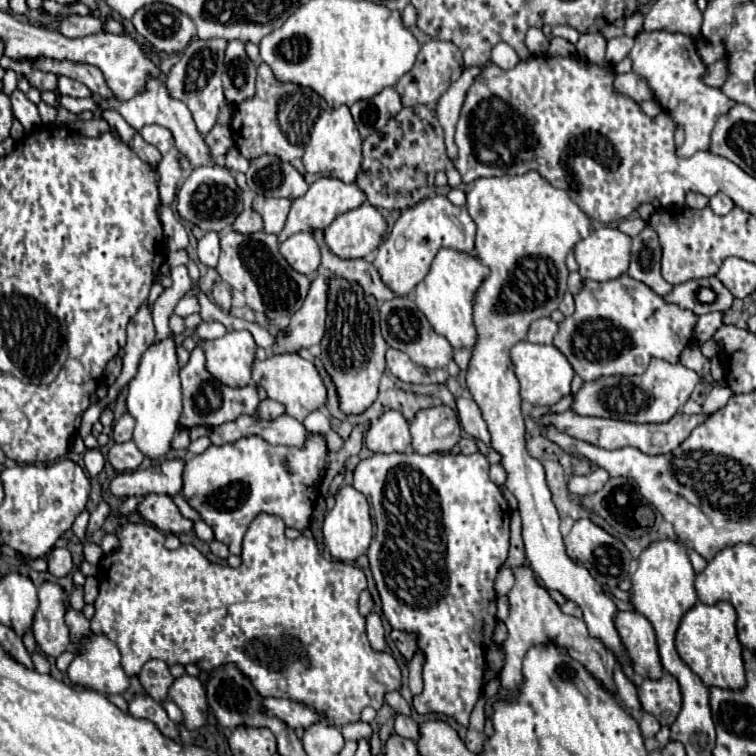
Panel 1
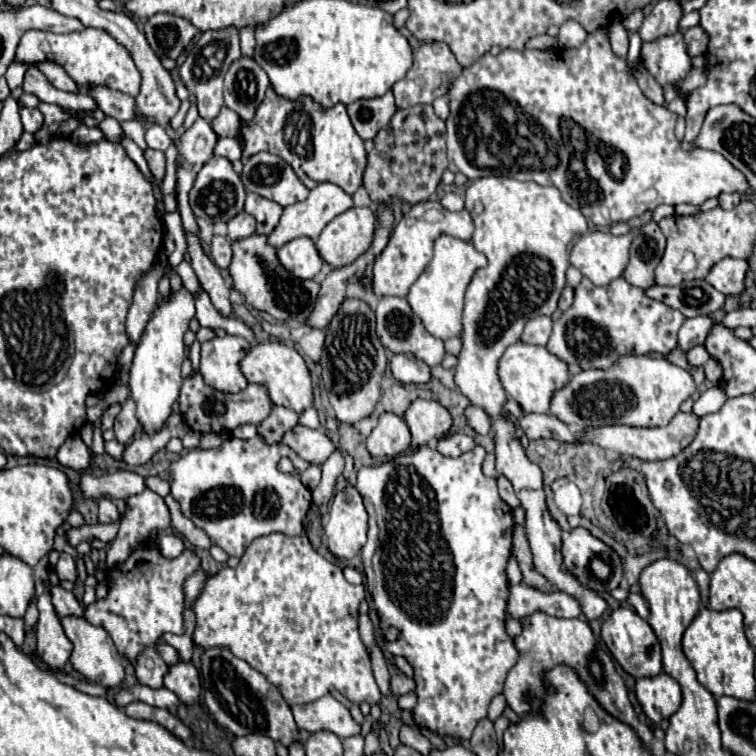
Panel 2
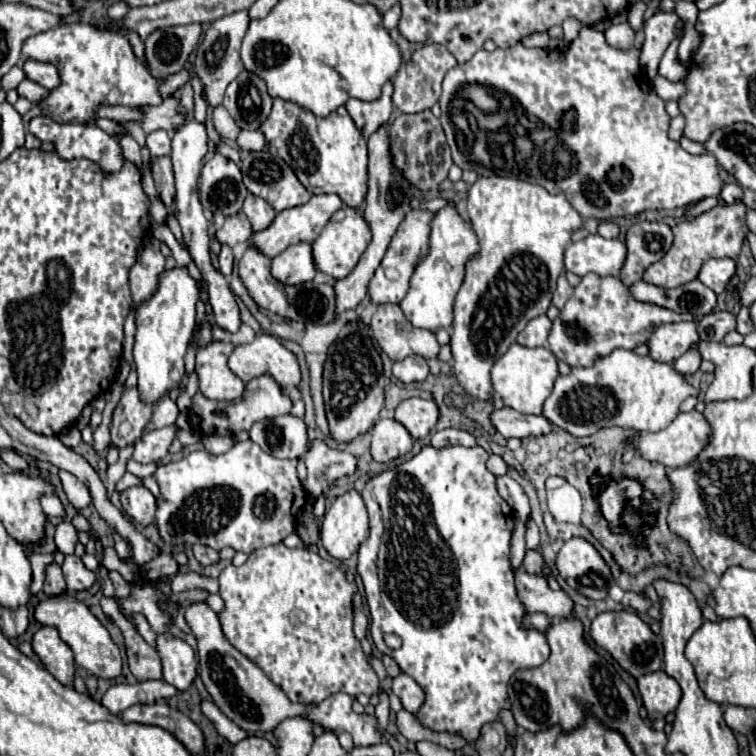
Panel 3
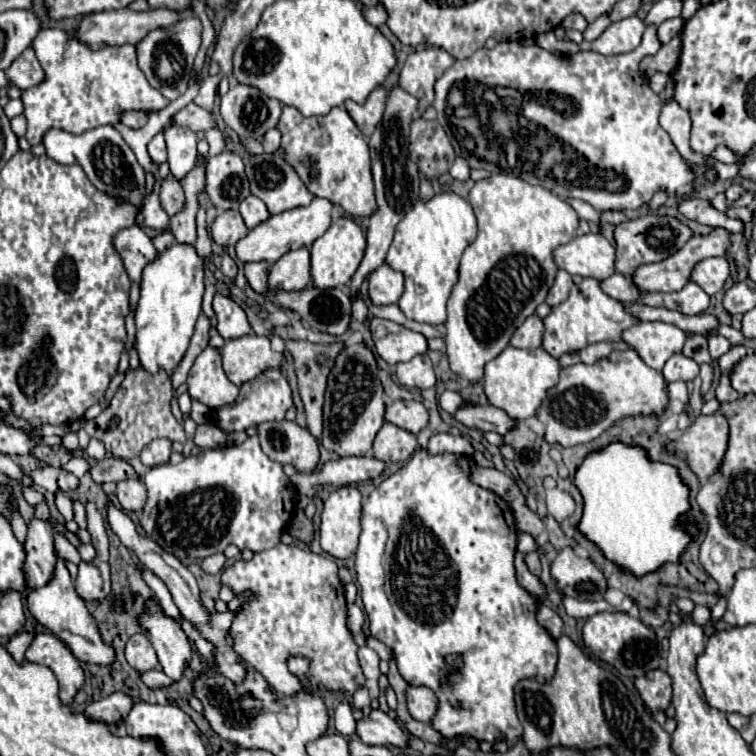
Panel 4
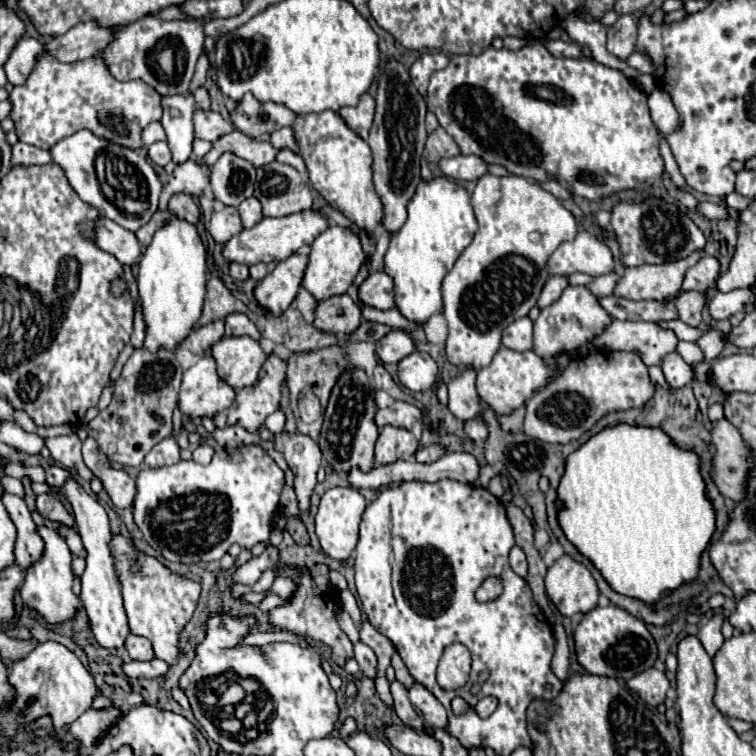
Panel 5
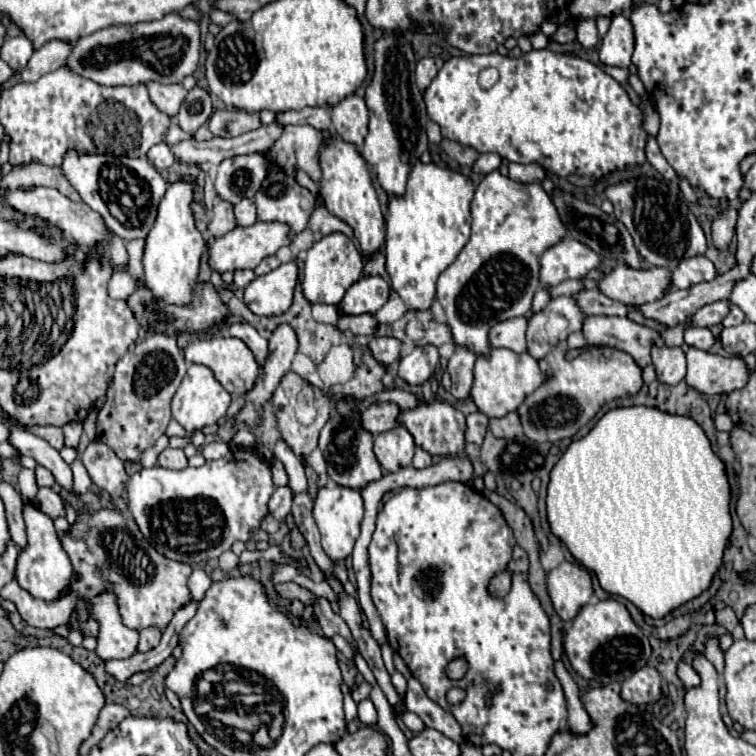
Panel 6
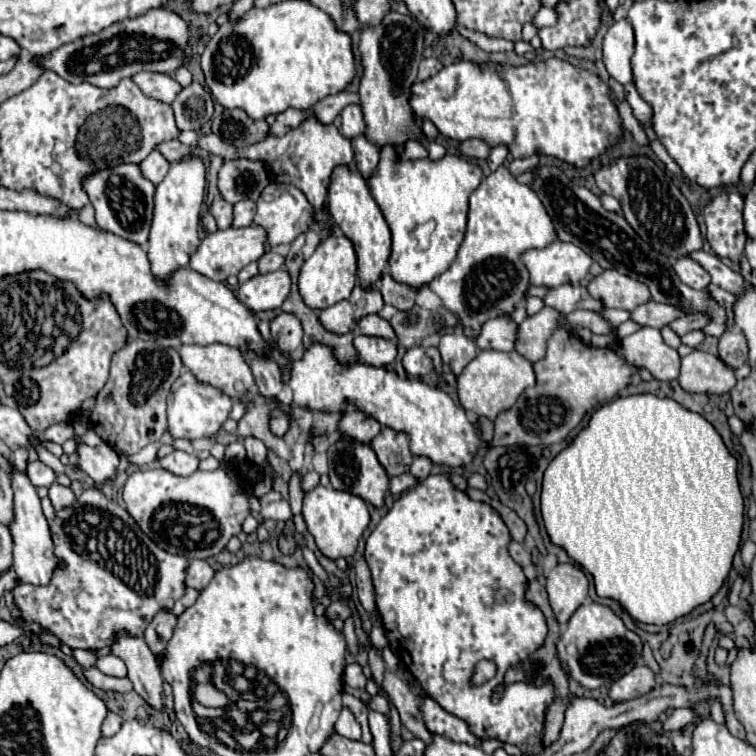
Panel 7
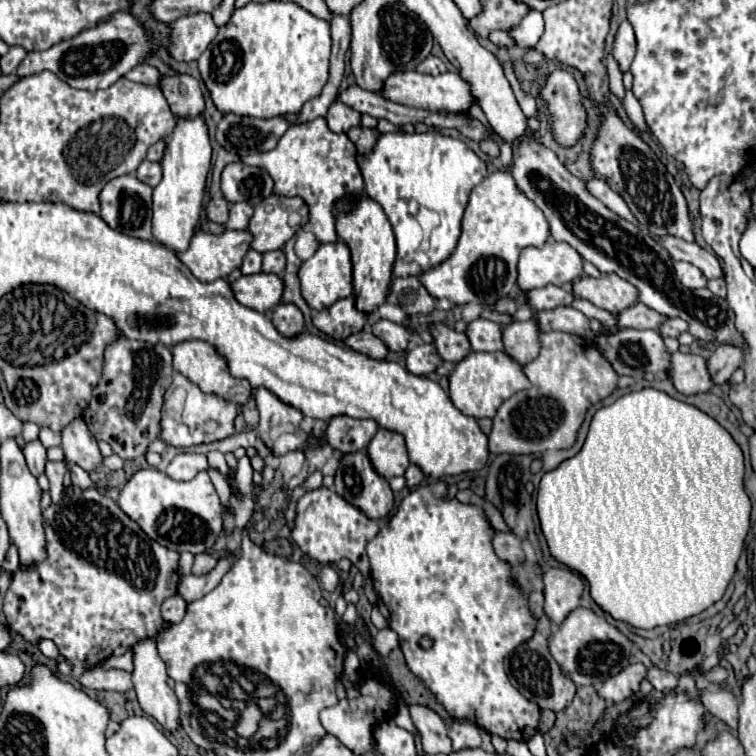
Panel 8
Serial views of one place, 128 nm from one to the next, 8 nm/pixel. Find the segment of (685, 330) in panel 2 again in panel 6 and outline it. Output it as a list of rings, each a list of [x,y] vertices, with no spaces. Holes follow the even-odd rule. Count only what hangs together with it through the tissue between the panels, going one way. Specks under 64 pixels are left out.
[[[586,316],[586,340],[592,346],[612,346],[628,352],[640,368],[650,364],[652,344],[662,344],[656,330],[618,316]]]

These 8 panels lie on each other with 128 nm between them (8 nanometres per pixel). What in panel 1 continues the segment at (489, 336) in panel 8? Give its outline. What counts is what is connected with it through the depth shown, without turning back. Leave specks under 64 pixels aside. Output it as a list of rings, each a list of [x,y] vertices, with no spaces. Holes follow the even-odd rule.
[[[538,318],[530,324],[526,340],[532,344],[552,344],[556,328],[558,328],[558,324],[552,322],[550,318]]]

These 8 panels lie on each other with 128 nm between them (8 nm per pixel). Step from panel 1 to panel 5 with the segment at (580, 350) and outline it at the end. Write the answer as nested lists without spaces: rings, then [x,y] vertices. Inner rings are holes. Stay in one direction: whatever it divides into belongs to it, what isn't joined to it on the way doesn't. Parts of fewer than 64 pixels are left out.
[[[568,286],[554,304],[550,304],[540,312],[538,320],[534,322],[534,352],[538,356],[556,356],[562,350],[580,348],[588,344],[592,336],[596,336],[596,332],[602,332],[610,320],[612,318],[598,304],[598,298],[592,296],[586,286]],[[548,316],[556,318],[558,328],[554,328],[548,322]]]

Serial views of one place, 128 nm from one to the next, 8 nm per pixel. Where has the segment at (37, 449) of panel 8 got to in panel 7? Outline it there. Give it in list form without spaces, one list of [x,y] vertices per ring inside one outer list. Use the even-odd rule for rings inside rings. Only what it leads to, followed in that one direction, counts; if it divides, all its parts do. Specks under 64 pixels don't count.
[[[34,460],[34,462],[28,462],[28,468],[26,468],[26,474],[28,478],[32,480],[34,486],[48,486],[56,480],[56,474],[52,468],[48,468],[44,462],[40,460]]]

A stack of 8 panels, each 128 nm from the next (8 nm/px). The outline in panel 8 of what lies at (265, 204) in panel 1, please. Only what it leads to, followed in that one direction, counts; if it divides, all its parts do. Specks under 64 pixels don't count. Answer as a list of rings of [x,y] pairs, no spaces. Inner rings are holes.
[[[246,202],[240,204],[230,204],[230,218],[226,222],[228,230],[246,230],[248,220],[252,218],[252,206]]]

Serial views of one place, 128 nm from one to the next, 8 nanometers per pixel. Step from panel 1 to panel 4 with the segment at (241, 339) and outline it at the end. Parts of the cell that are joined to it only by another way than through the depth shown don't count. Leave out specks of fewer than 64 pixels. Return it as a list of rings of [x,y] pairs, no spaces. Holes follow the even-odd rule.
[[[206,348],[196,358],[188,372],[186,384],[190,398],[202,402],[210,410],[232,404],[238,396],[238,386],[226,378],[220,362],[220,352],[214,348]]]

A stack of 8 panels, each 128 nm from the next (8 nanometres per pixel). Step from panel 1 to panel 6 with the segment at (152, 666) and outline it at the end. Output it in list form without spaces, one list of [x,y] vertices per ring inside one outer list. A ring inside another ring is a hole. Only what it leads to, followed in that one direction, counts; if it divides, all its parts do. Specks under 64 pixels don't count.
[[[148,626],[140,632],[140,644],[138,644],[138,652],[148,652],[152,648],[156,648],[160,644],[162,632],[156,626]]]

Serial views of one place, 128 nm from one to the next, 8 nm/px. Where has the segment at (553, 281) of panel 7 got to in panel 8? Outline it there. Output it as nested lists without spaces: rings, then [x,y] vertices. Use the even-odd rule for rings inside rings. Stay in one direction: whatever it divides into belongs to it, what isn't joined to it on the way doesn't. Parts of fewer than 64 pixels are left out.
[[[548,240],[542,248],[524,248],[518,262],[518,286],[542,288],[548,284],[564,286],[582,274],[582,256],[564,242]]]

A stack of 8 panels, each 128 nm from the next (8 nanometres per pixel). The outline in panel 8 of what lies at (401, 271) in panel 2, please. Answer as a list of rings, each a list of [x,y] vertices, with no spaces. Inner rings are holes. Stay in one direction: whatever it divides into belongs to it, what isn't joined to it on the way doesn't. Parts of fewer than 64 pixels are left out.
[[[354,298],[338,300],[332,308],[322,310],[314,318],[314,326],[324,332],[326,336],[334,336],[334,340],[346,340],[348,336],[360,332],[366,324],[366,318],[362,312],[356,312]]]

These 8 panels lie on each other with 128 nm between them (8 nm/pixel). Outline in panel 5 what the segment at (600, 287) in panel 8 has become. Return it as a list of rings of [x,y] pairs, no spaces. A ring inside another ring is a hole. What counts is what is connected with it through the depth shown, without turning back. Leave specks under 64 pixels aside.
[[[694,252],[684,260],[676,260],[672,264],[642,264],[636,268],[624,268],[620,276],[614,296],[622,296],[628,300],[666,300],[668,296],[676,296],[682,288],[684,272],[696,264],[704,252]]]

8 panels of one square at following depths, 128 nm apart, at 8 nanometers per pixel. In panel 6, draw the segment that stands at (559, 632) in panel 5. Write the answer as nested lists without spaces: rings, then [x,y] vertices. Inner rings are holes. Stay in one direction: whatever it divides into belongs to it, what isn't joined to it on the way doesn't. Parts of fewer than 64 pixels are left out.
[[[556,662],[554,664],[554,672],[564,688],[564,696],[566,696],[566,708],[568,708],[568,732],[576,734],[576,736],[584,736],[592,730],[594,722],[592,718],[588,716],[586,708],[584,708],[584,702],[582,702],[582,696],[580,696],[580,690],[576,686],[576,682],[572,680],[572,676],[566,672],[564,664],[562,662]]]

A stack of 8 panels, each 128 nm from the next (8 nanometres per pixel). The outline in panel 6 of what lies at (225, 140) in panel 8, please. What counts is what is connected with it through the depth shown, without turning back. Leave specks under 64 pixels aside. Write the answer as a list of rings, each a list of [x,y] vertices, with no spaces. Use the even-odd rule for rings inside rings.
[[[218,110],[210,116],[208,120],[208,128],[214,136],[222,136],[222,138],[236,138],[242,136],[250,130],[260,128],[262,122],[258,118],[258,114],[250,114],[244,110]]]

